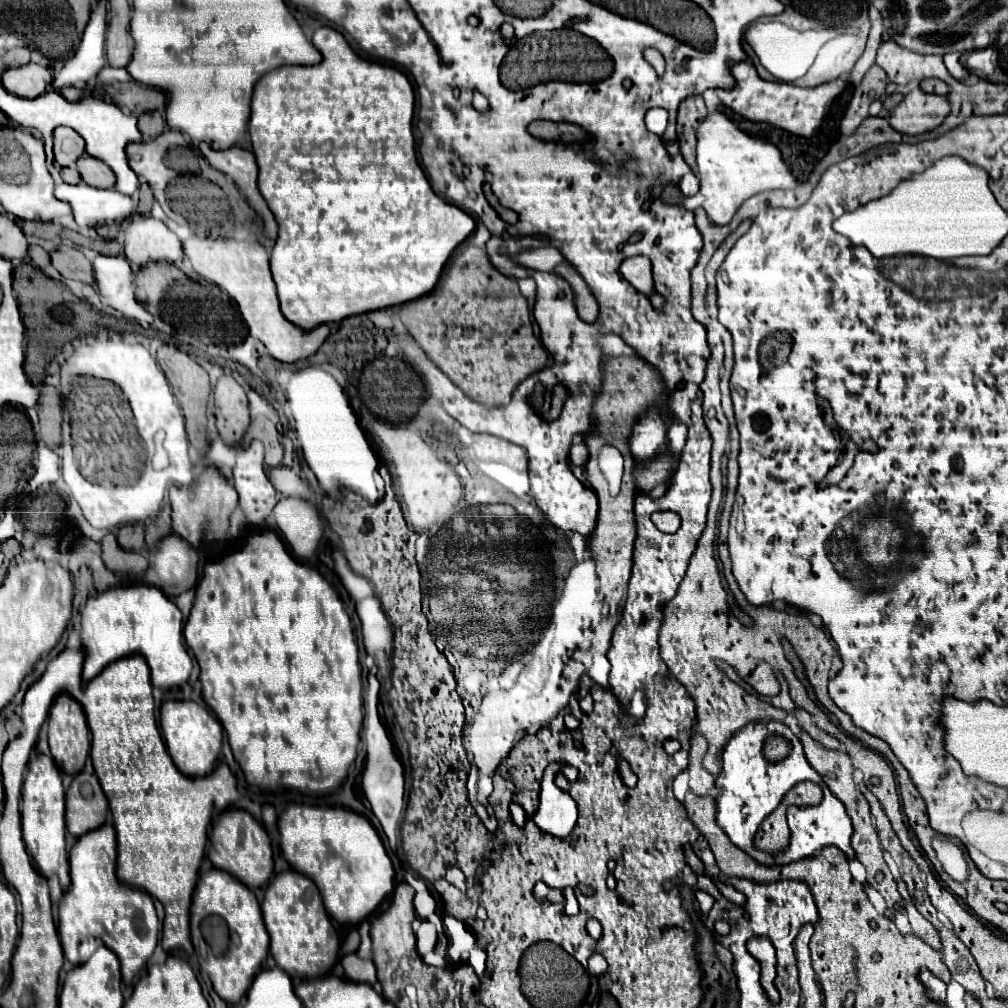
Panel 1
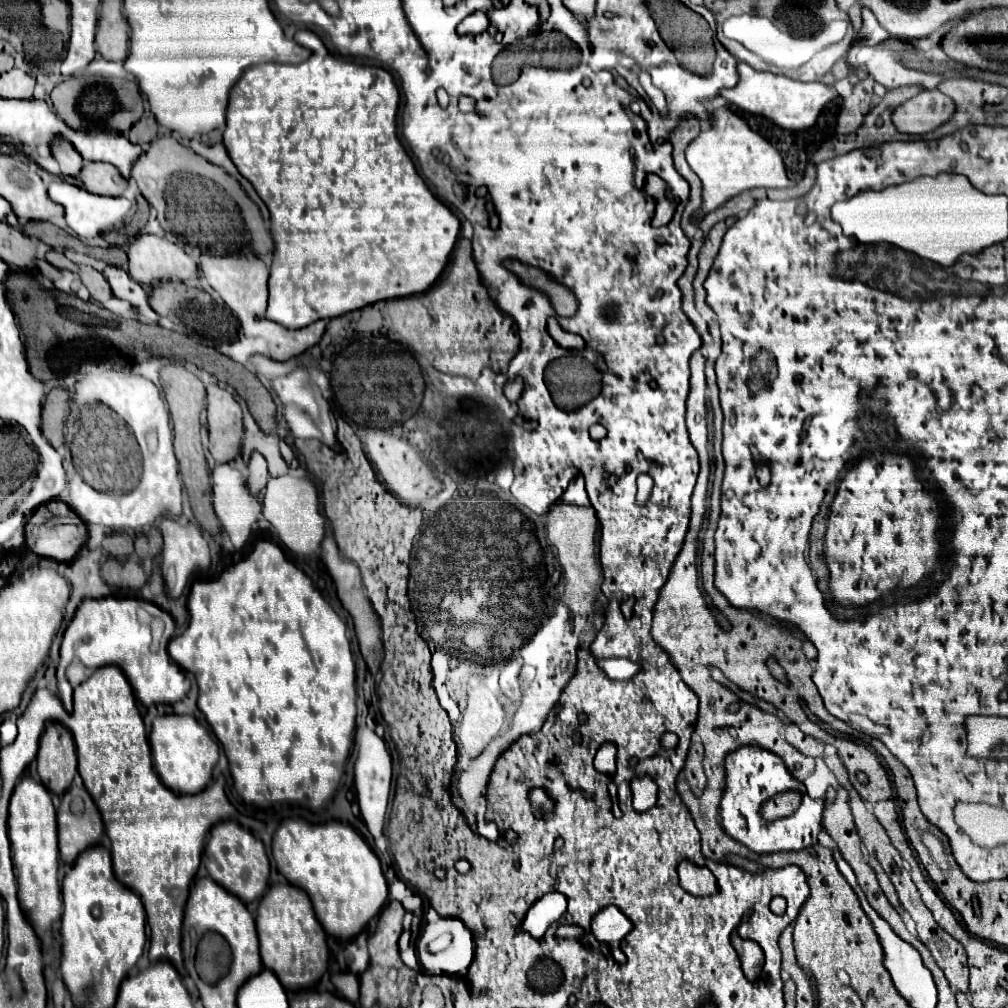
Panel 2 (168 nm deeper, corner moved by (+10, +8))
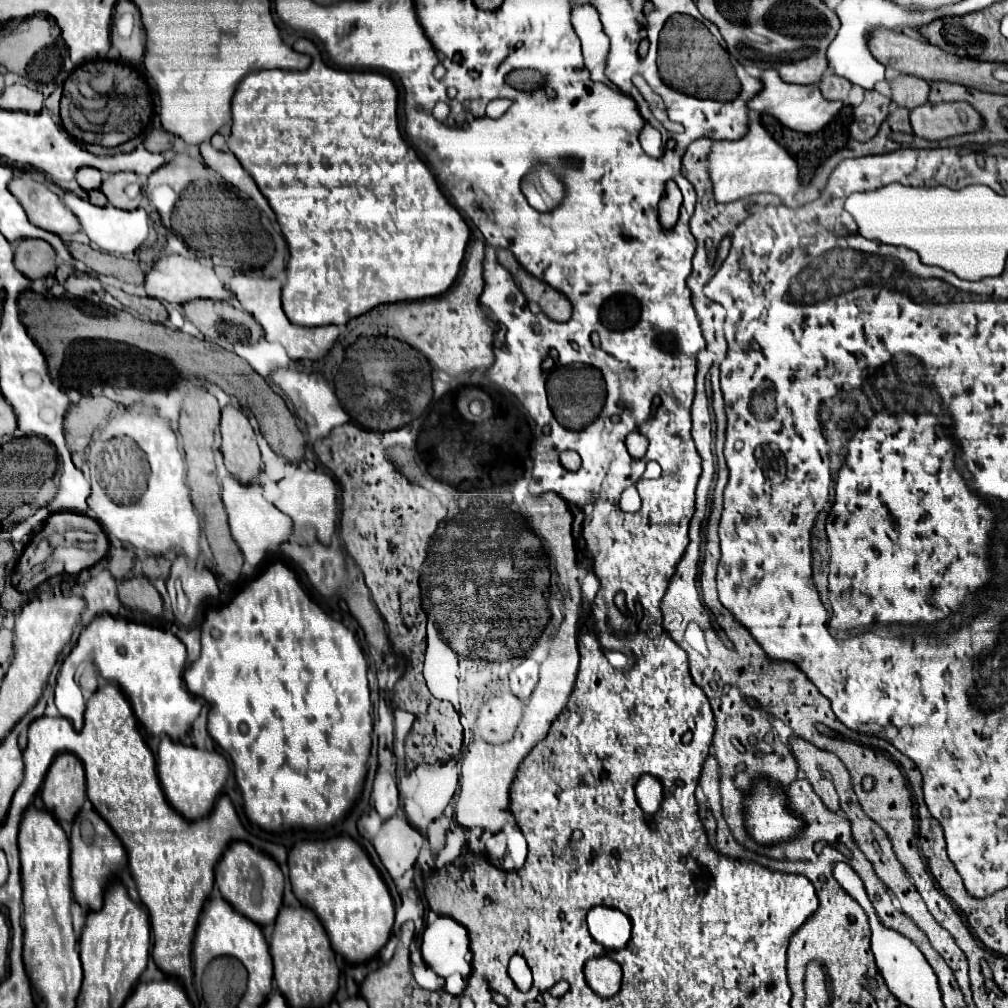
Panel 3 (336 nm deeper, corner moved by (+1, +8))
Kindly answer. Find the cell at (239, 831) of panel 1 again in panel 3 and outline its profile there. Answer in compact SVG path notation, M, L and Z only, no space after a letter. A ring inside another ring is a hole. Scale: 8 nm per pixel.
M239 841L229 845L229 849L223 853L223 859L215 869L215 883L221 891L221 897L237 913L251 919L259 927L265 927L277 919L277 913L283 905L283 887L285 887L283 873L275 863L275 859L253 849L249 843Z

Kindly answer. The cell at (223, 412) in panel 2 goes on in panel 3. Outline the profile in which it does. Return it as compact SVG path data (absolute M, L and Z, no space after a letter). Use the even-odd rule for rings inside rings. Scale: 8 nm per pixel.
M225 407L221 413L221 453L225 467L241 483L253 483L261 471L261 453L253 427L241 409Z

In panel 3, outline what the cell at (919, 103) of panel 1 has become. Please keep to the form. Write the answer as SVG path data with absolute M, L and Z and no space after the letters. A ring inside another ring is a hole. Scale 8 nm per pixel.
M925 103L911 111L911 127L917 137L941 141L955 135L979 131L983 127L981 115L969 103Z

